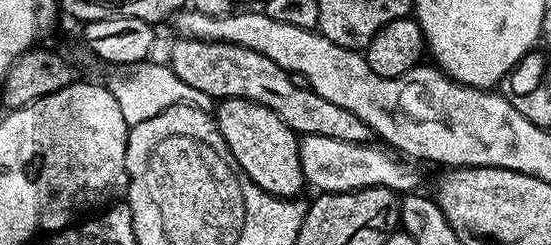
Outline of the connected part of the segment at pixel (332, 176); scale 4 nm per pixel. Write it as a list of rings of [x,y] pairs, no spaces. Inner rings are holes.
[[[308,135],[302,137],[298,143],[300,153],[300,167],[305,184],[314,188],[318,193],[343,193],[344,191],[356,191],[357,189],[367,189],[368,187],[384,187],[393,189],[399,195],[413,193],[419,188],[418,173],[401,156],[395,155],[389,148],[378,143],[344,143],[340,139],[328,139],[328,135]]]

